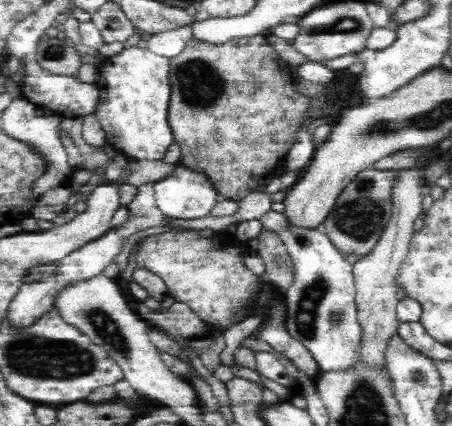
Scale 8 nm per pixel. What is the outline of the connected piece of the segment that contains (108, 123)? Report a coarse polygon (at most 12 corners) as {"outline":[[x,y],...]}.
{"outline":[[126,46],[99,67],[94,115],[127,158],[162,162],[170,59]]}

